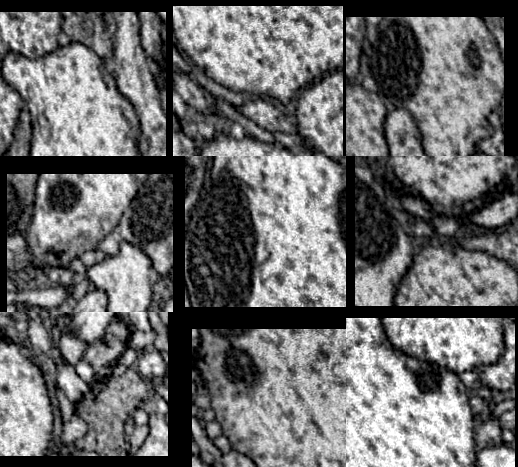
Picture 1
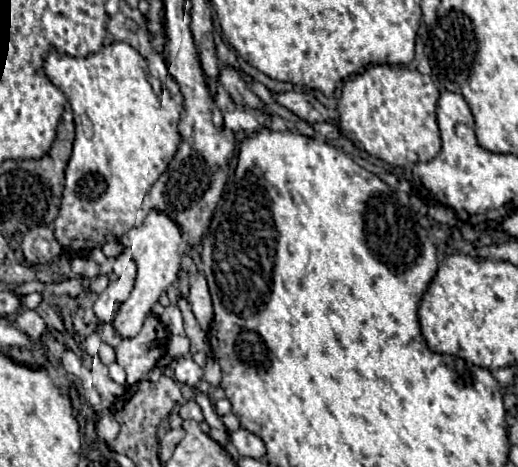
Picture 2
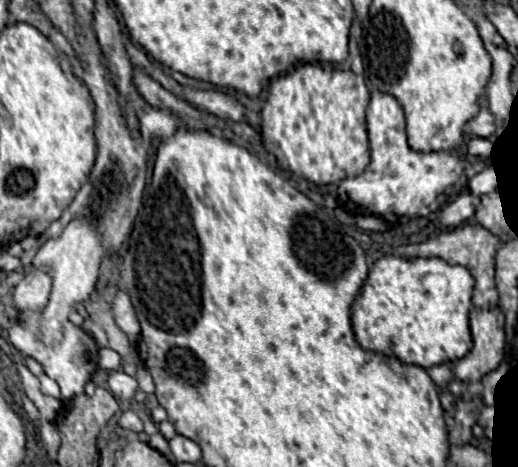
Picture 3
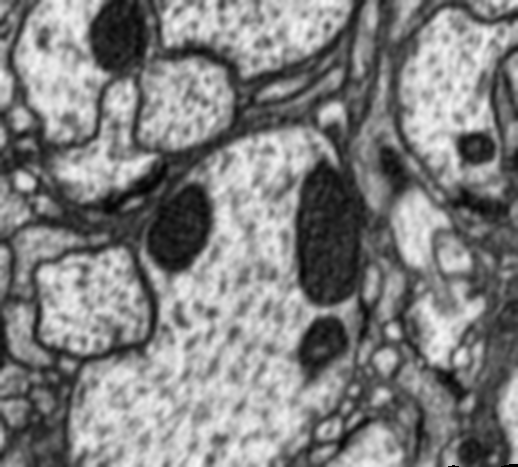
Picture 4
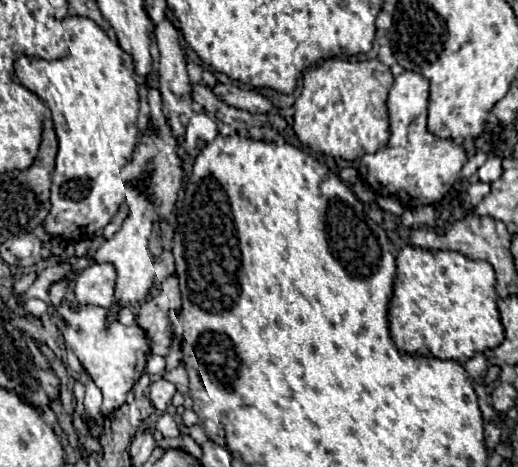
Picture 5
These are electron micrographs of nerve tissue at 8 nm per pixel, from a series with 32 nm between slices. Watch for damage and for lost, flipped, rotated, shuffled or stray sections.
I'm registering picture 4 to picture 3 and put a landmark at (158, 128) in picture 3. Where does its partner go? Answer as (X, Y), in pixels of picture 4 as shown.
(331, 114)

